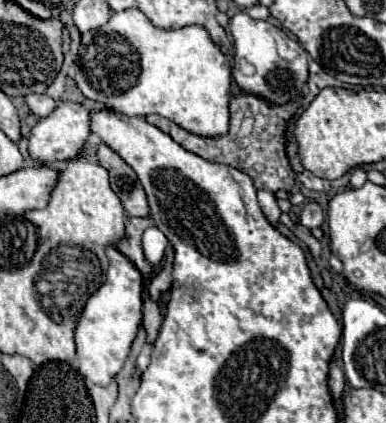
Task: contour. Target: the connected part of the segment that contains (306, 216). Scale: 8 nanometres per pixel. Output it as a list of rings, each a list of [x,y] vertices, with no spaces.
[[[307,203],[299,215],[299,221],[303,227],[307,229],[315,229],[315,227],[321,227],[323,223],[323,213],[321,213],[321,207],[317,203]]]

